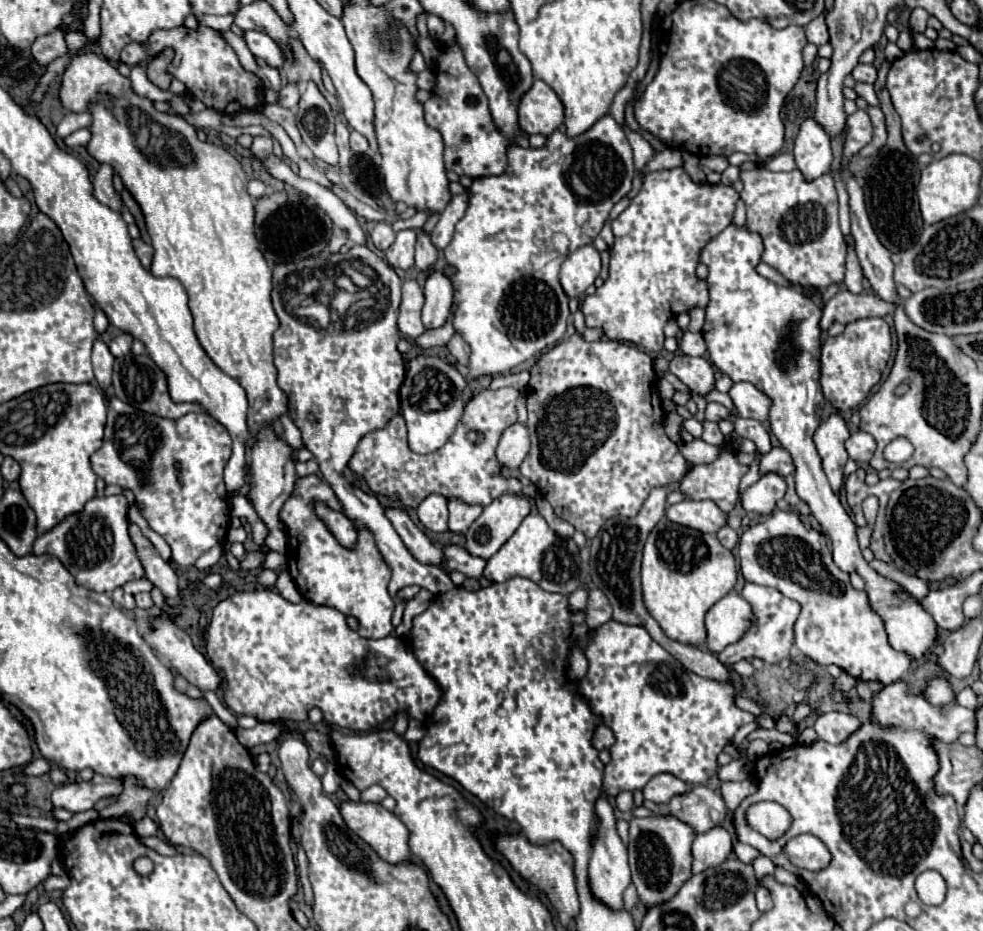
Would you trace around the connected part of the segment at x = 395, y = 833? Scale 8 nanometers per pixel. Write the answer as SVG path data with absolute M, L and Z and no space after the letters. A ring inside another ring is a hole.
M345 801L341 803L341 815L347 823L347 827L361 837L367 845L371 845L371 849L389 865L401 865L407 863L411 859L411 851L409 851L409 829L387 809L383 809L379 803L353 803L353 801Z

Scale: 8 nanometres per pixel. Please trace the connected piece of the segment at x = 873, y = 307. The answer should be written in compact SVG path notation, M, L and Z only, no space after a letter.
M843 287L843 289L839 289L837 295L833 295L825 303L823 317L821 317L821 329L827 331L833 321L851 323L851 321L865 319L865 317L893 315L893 311L895 311L895 303L883 301L881 297L869 295L869 293L853 295Z

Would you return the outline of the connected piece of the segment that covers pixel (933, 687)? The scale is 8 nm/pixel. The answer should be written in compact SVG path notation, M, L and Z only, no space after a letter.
M935 677L929 681L929 687L925 689L927 701L933 705L945 705L945 703L955 703L955 695L949 687L947 681L943 681L941 677Z

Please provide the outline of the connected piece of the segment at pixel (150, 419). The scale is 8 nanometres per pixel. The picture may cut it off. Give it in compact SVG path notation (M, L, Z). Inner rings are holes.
M117 397L109 399L103 447L91 457L93 471L105 485L131 489L141 515L149 527L159 533L171 547L171 561L179 567L193 565L205 551L221 543L229 529L229 497L223 483L223 467L231 457L231 437L227 429L205 413L187 413L179 421L169 421L139 411Z

